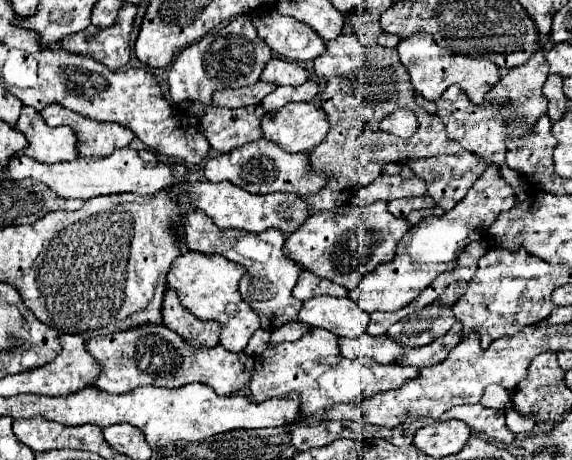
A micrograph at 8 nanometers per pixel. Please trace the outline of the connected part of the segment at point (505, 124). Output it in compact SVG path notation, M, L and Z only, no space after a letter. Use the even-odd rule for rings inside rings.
M551 45L539 47L537 53L525 65L513 67L507 75L503 76L486 94L487 103L483 105L475 105L467 101L467 95L461 93L457 85L451 85L449 89L445 89L445 93L435 101L435 105L437 105L437 117L443 121L449 139L455 139L467 151L471 149L473 153L487 157L495 151L503 151L505 139L525 137L533 129L537 119L543 115L543 111L547 111L547 99L541 91L547 79L547 63L545 63L547 47ZM507 105L517 105L517 115L511 119L505 119L501 115L501 107L507 107ZM461 127L463 127L463 133L461 133Z

